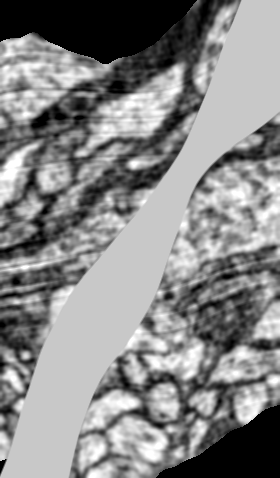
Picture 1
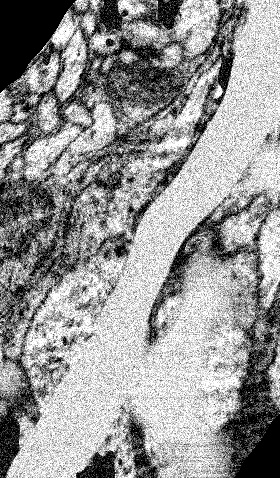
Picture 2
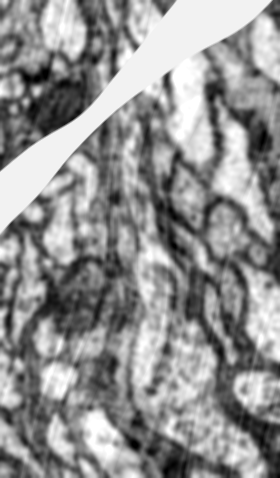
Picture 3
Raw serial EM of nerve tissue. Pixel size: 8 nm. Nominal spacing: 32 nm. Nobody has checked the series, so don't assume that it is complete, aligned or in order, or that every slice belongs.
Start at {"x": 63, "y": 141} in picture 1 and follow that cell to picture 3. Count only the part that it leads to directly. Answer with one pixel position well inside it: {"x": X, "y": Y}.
{"x": 224, "y": 233}

